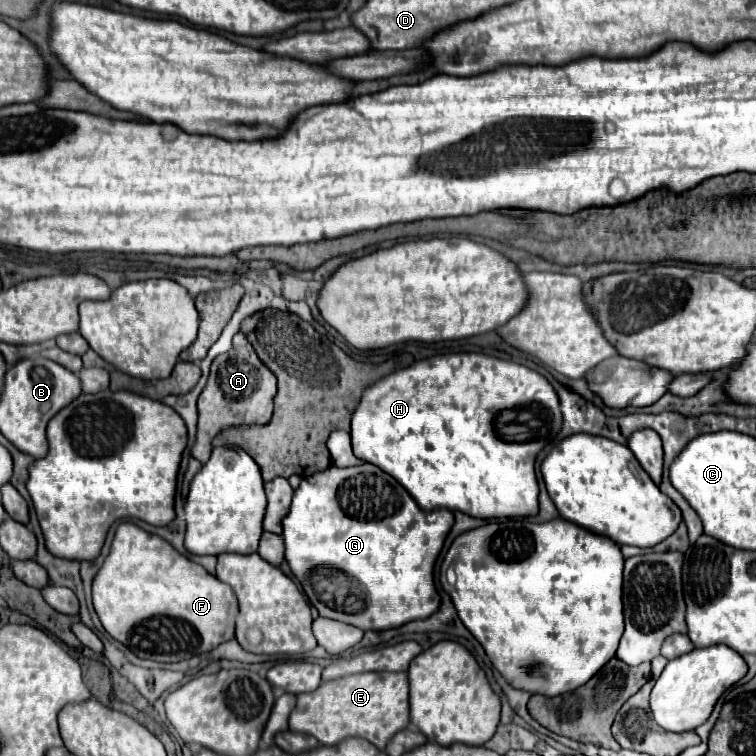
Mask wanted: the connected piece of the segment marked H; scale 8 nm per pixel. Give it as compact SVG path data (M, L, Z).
M464 352L464 354L450 354L450 356L436 356L430 360L414 362L402 370L396 370L382 380L368 386L354 410L352 416L352 448L356 458L364 462L372 462L384 472L388 472L392 478L396 478L418 502L422 510L434 510L434 508L448 508L448 510L460 510L464 514L470 514L474 518L514 518L514 516L536 516L538 514L538 482L534 472L534 458L536 454L556 438L556 434L562 428L562 412L558 404L558 394L550 386L550 382L522 366L510 360L500 360L486 354L476 352Z

